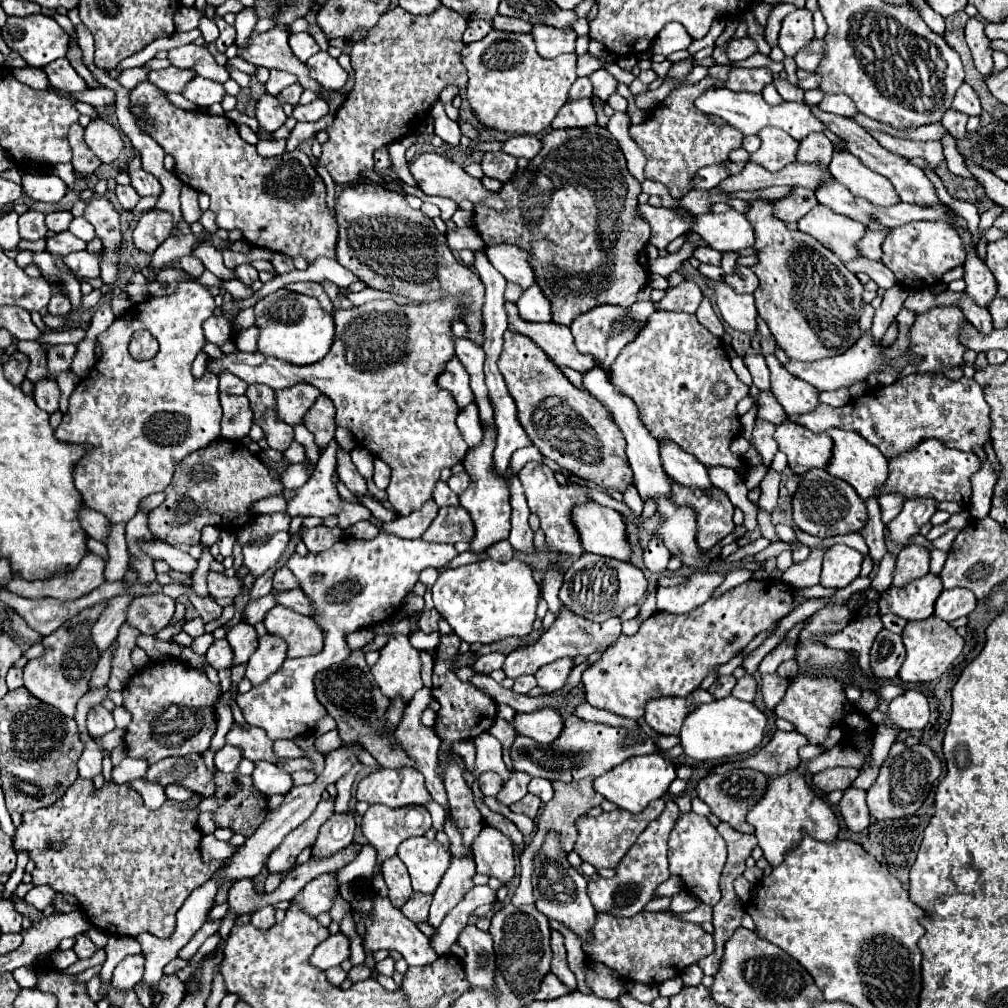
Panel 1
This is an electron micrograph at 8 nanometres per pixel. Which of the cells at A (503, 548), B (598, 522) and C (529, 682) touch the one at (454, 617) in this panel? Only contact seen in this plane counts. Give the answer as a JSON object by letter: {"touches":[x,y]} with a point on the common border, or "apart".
{"A":{"touches":[499,561]},"B":"apart","C":"apart"}

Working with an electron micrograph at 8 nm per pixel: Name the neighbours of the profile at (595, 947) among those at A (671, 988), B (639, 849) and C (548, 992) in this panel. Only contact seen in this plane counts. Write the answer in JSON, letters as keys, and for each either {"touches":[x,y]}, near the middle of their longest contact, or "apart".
{"A":{"touches":[668,979]},"B":{"touches":[619,916]},"C":"apart"}

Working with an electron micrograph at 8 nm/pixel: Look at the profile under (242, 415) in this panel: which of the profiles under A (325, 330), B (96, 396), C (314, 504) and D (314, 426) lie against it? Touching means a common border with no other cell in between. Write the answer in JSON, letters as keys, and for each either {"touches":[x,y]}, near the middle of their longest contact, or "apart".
{"A":"apart","B":{"touches":[221,414]},"C":"apart","D":"apart"}

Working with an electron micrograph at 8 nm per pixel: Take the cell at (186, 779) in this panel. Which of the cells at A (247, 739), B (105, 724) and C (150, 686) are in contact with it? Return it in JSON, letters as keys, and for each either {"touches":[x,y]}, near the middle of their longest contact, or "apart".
{"A":"apart","B":"apart","C":{"touches":[176,756]}}

